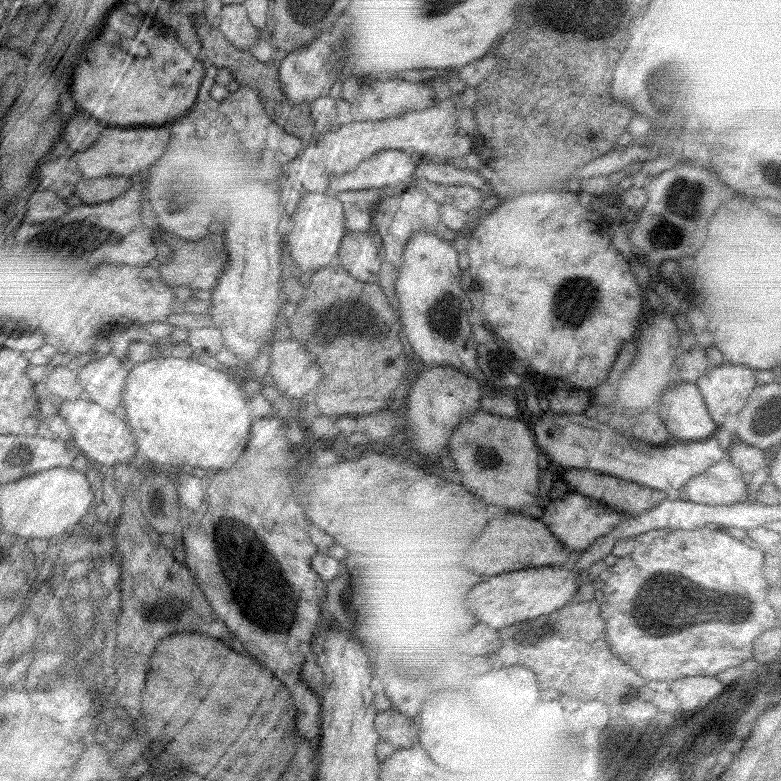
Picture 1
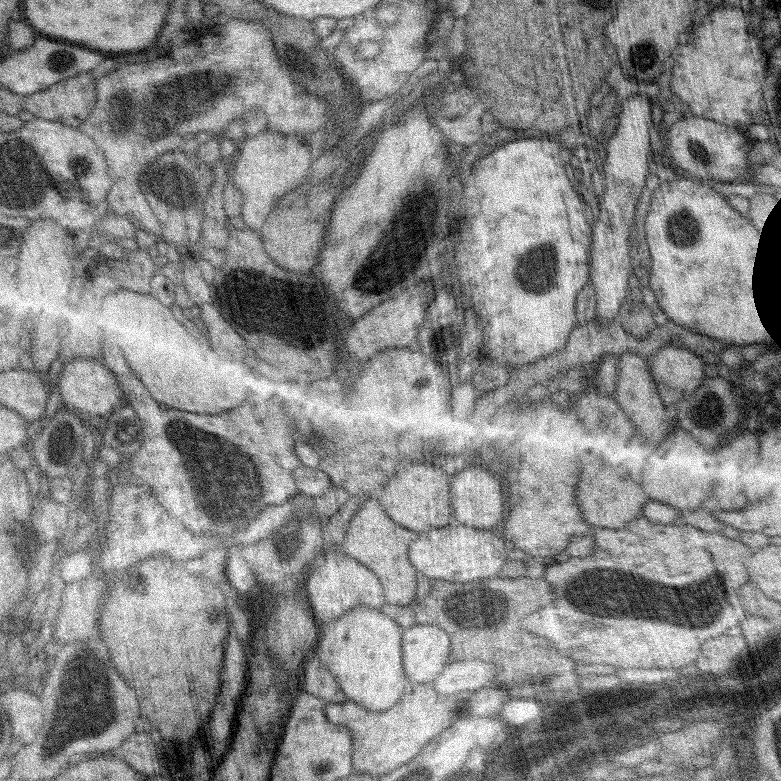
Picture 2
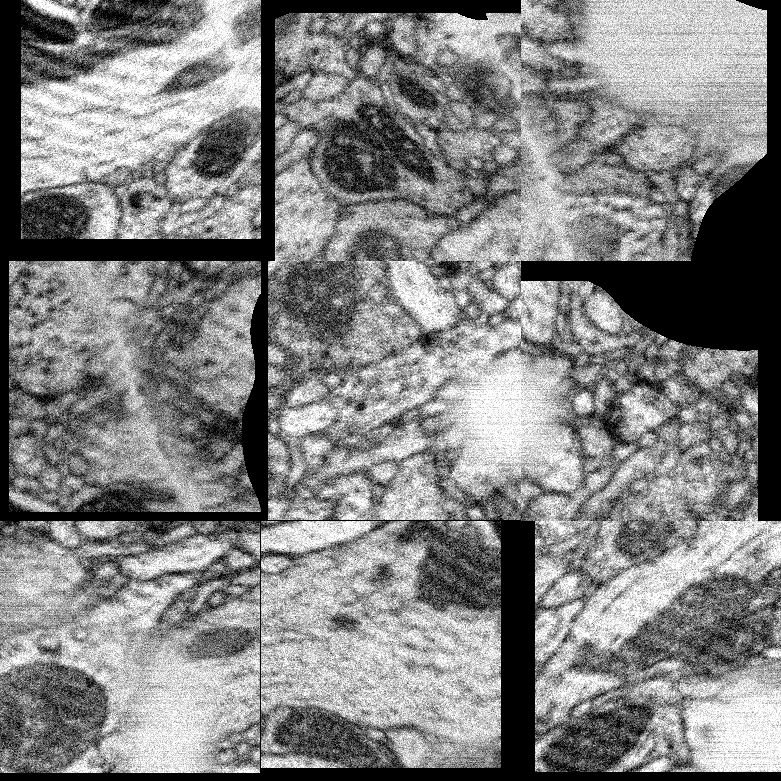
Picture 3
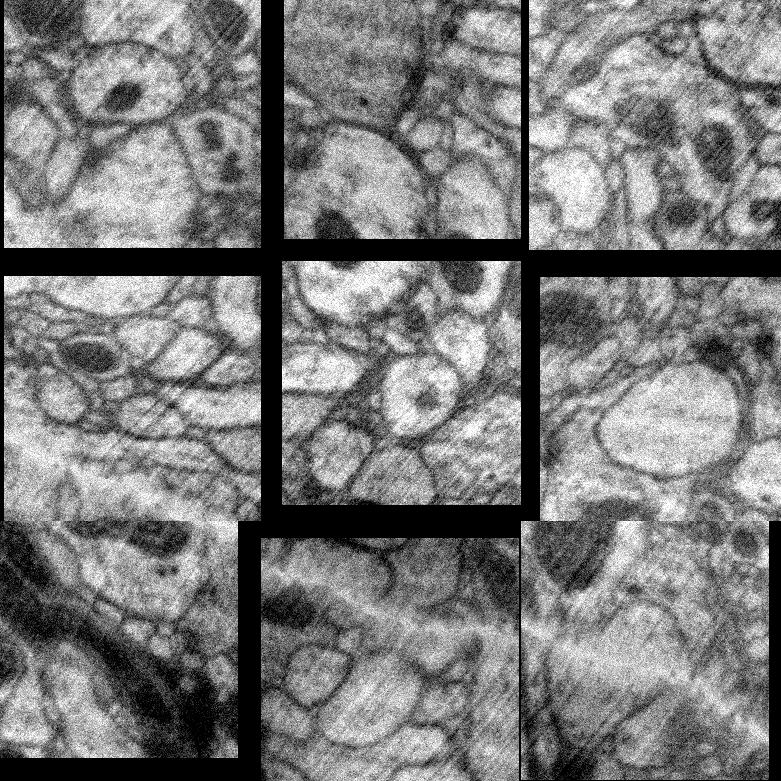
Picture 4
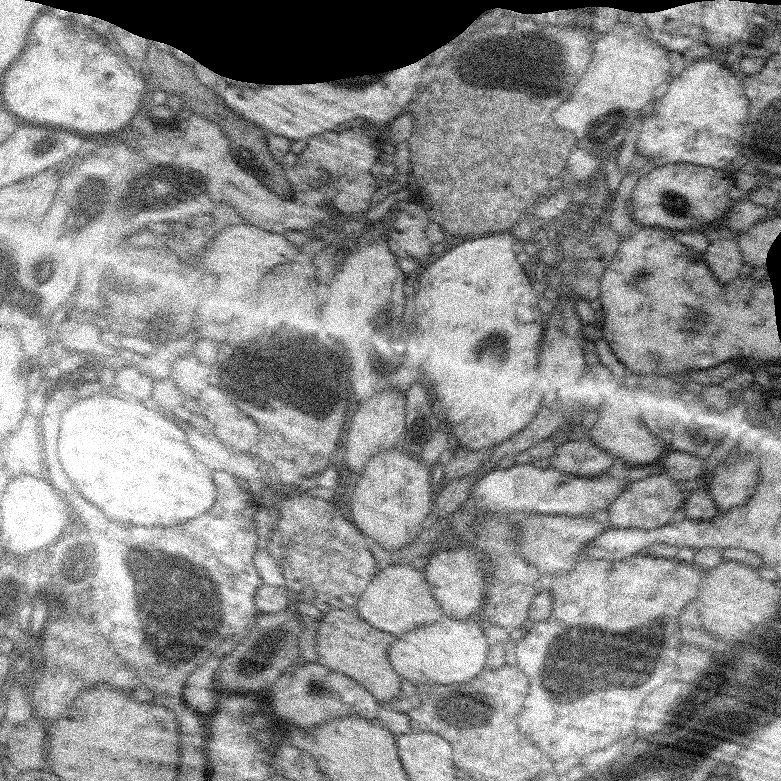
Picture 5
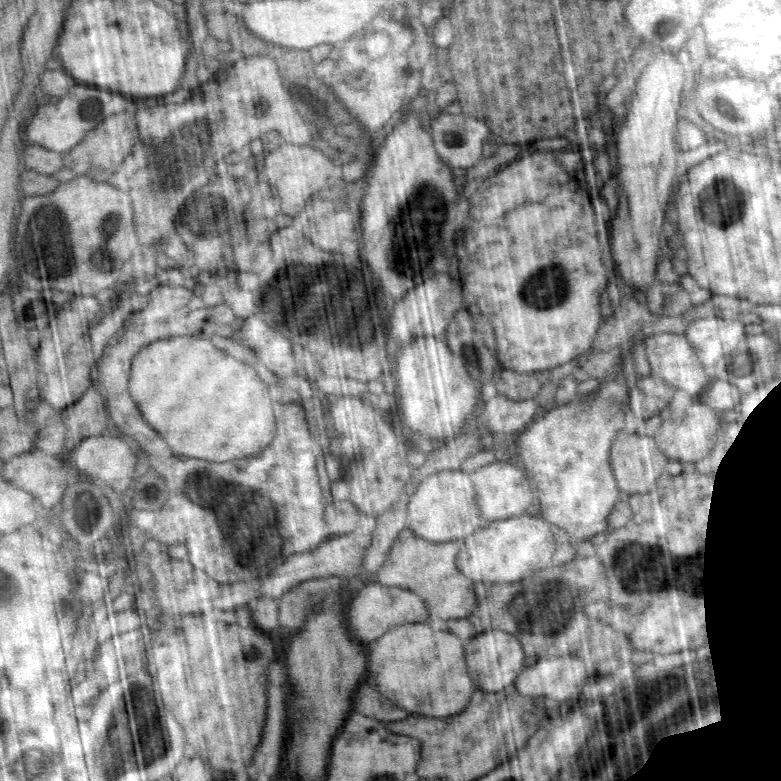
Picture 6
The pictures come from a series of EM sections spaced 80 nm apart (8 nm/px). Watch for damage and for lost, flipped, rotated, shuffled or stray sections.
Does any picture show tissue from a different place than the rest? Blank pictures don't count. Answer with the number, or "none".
3

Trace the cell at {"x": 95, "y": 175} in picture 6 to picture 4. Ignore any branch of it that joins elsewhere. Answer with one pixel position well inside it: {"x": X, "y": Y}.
{"x": 779, "y": 150}

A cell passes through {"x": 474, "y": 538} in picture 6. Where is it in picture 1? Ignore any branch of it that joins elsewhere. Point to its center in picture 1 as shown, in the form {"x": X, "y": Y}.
{"x": 507, "y": 599}

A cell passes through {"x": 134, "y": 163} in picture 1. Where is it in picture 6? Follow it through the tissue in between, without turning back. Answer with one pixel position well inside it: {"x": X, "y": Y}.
{"x": 59, "y": 127}

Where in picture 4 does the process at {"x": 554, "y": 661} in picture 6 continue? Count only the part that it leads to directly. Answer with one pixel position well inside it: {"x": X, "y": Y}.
{"x": 277, "y": 713}

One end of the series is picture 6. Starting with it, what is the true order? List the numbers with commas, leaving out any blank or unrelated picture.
6, 2, 5, 4, 1

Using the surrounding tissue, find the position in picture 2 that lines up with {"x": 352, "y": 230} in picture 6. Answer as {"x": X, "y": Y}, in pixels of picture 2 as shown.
{"x": 313, "y": 248}

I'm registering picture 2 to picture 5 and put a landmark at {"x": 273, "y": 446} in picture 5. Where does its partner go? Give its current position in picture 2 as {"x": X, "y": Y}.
{"x": 263, "y": 357}

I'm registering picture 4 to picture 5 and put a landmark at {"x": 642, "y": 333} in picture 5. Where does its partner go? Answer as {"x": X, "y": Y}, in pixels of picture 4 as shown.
{"x": 141, "y": 239}

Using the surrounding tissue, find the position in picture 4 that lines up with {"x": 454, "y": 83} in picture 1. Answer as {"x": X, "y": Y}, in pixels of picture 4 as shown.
{"x": 435, "y": 11}

